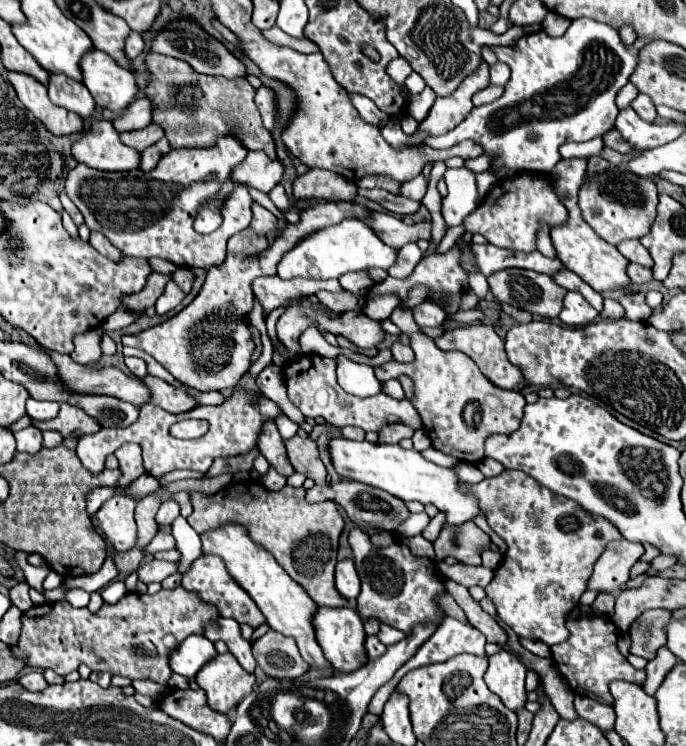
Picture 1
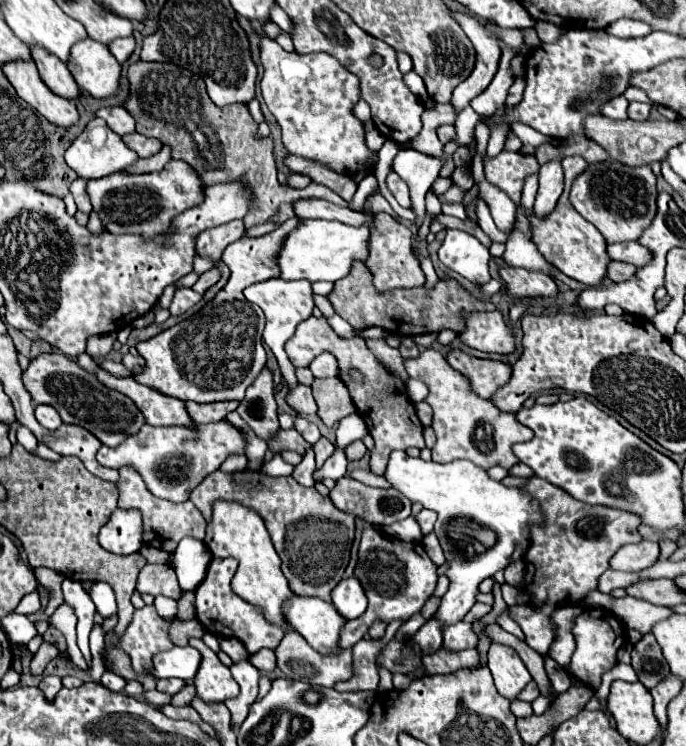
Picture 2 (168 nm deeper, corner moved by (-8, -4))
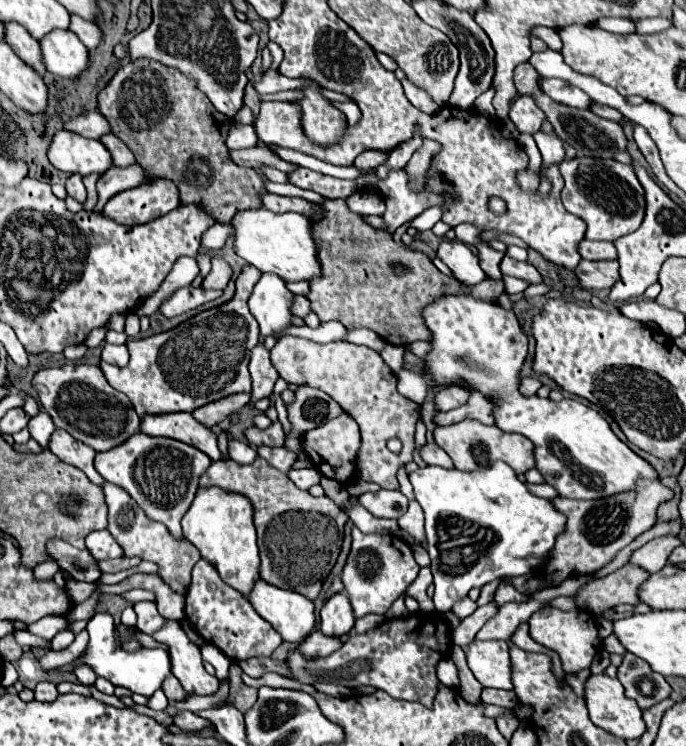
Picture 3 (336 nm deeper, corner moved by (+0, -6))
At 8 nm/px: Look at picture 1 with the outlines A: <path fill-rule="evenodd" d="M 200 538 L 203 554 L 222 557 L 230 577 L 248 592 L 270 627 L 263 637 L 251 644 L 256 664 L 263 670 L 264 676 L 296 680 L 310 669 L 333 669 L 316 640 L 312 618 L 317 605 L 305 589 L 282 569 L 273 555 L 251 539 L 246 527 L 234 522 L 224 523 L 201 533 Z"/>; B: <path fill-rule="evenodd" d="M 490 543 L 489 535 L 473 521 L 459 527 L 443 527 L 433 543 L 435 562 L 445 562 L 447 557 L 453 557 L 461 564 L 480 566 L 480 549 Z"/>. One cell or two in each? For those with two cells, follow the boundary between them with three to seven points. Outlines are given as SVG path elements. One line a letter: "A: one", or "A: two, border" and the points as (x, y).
A: two, border (270, 628), (277, 630), (281, 634), (289, 635), (294, 640), (301, 656), (311, 668)
B: one

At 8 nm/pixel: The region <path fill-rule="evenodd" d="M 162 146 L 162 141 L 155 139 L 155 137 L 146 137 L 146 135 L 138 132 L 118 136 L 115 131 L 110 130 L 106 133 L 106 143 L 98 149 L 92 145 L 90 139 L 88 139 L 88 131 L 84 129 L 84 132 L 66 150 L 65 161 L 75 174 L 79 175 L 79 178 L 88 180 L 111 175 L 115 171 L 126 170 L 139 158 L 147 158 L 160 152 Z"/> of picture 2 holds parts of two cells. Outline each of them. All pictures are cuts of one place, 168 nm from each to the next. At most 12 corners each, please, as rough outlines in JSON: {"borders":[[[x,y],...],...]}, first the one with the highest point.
{"borders":[[[84,129],[65,152],[85,180],[126,170],[138,159],[122,136],[98,149]],[[138,132],[122,136],[139,158],[160,152],[162,141]]]}

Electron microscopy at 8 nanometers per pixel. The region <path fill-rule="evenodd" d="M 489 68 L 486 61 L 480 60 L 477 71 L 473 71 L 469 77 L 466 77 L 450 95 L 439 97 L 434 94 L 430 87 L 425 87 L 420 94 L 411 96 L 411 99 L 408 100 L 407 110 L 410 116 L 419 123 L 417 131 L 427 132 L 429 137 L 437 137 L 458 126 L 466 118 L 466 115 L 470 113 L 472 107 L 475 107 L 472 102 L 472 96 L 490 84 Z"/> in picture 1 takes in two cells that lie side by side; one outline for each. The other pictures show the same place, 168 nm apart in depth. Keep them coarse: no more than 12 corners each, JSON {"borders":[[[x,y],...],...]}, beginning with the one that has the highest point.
{"borders":[[[489,65],[450,95],[436,97],[417,131],[429,137],[458,126],[472,107],[472,96],[490,84]],[[430,87],[408,100],[407,110],[418,123],[426,119],[436,95]]]}

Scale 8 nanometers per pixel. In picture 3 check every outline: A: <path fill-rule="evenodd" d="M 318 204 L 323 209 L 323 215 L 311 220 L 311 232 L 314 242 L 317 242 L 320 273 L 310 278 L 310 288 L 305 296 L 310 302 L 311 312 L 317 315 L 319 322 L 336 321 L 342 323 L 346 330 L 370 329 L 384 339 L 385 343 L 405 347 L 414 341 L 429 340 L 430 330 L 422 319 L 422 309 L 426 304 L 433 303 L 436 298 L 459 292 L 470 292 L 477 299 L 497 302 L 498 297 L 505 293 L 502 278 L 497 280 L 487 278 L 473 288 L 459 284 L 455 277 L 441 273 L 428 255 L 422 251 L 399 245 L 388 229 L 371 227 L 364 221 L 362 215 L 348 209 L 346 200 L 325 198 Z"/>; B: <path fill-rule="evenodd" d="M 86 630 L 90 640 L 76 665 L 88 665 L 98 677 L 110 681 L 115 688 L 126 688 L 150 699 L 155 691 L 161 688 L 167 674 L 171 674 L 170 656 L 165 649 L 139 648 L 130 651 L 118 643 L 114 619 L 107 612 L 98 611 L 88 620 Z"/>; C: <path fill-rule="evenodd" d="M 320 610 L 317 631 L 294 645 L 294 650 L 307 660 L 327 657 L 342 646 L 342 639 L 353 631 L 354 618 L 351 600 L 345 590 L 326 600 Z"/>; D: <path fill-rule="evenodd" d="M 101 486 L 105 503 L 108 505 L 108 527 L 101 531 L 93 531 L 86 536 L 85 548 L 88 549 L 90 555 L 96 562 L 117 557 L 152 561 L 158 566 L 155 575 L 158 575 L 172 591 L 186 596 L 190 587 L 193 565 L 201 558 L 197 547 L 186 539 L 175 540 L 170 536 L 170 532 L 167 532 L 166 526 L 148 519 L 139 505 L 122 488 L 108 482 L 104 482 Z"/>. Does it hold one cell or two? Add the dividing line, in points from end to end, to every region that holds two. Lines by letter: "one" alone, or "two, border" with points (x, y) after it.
A: one
B: one
C: two, border (318, 631), (325, 636), (338, 636), (341, 639)
D: two, border (106, 530), (121, 549), (123, 556)

